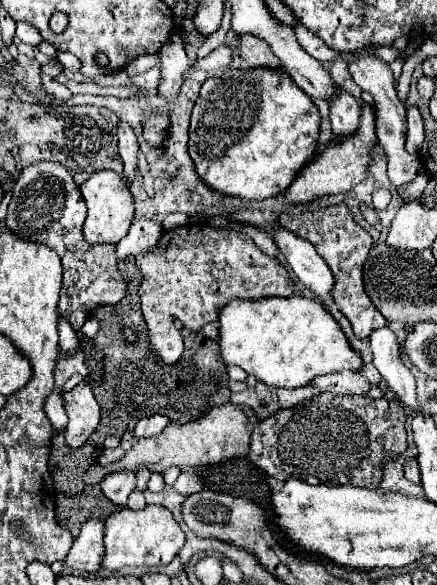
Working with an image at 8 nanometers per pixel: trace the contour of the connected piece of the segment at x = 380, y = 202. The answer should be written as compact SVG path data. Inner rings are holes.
M378 189L372 196L374 199L374 207L376 209L385 209L392 199L391 192L386 189Z

